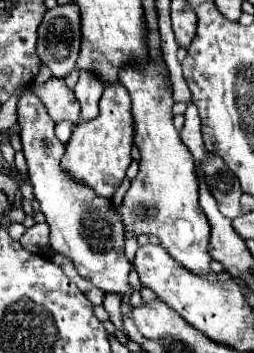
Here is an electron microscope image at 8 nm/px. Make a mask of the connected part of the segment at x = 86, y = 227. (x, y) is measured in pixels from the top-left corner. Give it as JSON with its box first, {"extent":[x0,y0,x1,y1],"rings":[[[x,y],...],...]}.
{"extent":[17,91,131,295],"rings":[[[29,91],[21,93],[17,113],[21,125],[23,153],[27,159],[35,201],[39,203],[41,213],[45,215],[45,221],[51,227],[51,249],[71,259],[79,275],[89,279],[97,289],[105,293],[125,295],[127,291],[131,291],[127,281],[131,265],[123,253],[125,229],[117,213],[105,197],[99,197],[93,189],[75,181],[61,167],[65,145],[55,137],[55,123],[47,115],[47,109],[41,99]]]}

